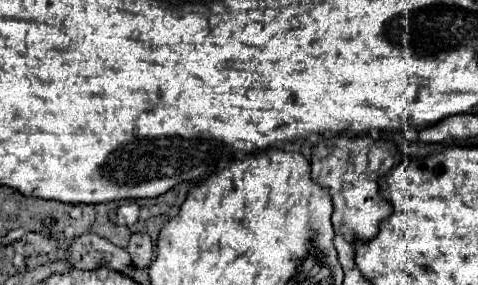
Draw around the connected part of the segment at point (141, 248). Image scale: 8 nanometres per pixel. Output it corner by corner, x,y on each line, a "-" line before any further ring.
135,232
131,236
131,242
129,242
127,250
129,250
131,260
137,268
147,268
151,264
151,260
155,260
153,242
151,242
149,234
145,234
145,232

